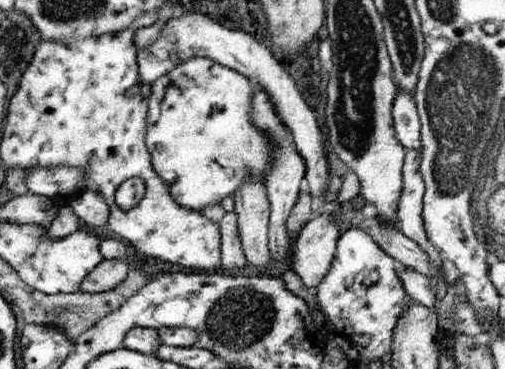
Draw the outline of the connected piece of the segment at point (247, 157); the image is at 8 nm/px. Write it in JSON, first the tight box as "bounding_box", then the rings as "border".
{"bounding_box":[147,56,273,211],"border":[[[203,56],[188,57],[151,83],[152,112],[147,112],[147,116],[152,116],[152,124],[147,124],[147,148],[152,148],[151,161],[155,171],[163,177],[170,186],[171,195],[184,208],[200,211],[214,206],[226,196],[233,196],[253,174],[261,176],[265,183],[267,171],[271,168],[273,144],[250,118],[252,89],[243,73]]]}

